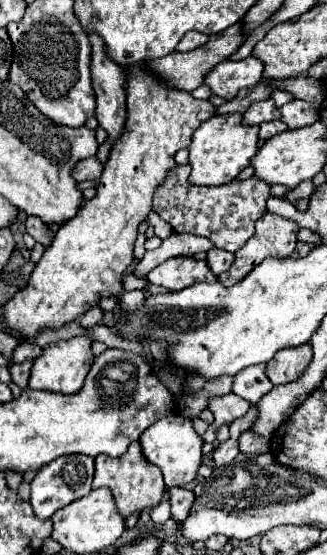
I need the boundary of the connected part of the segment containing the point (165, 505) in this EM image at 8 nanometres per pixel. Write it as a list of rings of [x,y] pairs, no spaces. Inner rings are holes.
[[[169,501],[161,502],[151,510],[151,518],[157,524],[163,524],[171,516],[171,505]]]

